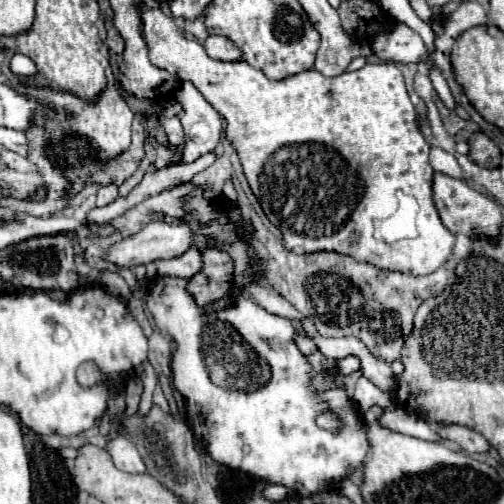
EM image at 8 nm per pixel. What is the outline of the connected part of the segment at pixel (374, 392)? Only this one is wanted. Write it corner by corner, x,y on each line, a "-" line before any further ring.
358,378
356,388
354,388
354,402
356,406
366,412
372,404
378,404
382,408
394,408
394,400
390,392
382,392
380,388
376,388
368,378

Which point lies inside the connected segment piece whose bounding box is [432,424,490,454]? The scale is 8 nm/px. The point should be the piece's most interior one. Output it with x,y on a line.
470,441

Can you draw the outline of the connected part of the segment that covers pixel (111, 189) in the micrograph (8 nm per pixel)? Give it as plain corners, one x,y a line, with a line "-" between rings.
106,184
100,186
98,190
98,206
106,206
118,198
118,186
116,184

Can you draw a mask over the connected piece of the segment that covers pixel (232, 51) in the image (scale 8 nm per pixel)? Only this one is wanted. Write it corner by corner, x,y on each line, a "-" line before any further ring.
208,36
204,40
204,48
206,48
206,54
210,58
216,58
216,60
234,62
234,60
242,58
242,52
226,36

